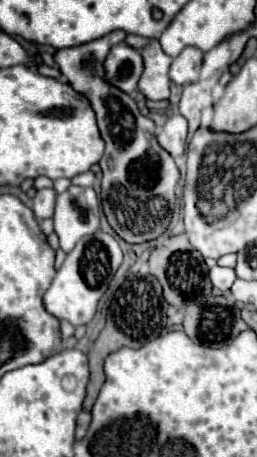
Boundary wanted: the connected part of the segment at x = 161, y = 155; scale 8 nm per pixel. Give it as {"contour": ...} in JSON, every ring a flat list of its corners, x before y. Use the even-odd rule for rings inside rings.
{"contour":[[112,31,100,39,84,45,58,49,54,53,54,63,60,73,68,79,70,87,88,99,96,113,96,123,100,135,106,143,106,151,100,159,102,169,102,207,110,227,126,243,144,243,160,237,172,217,174,191,180,179,178,167,170,153,166,153,154,137,154,121,144,117,136,101,122,93,118,87,106,81,104,61,112,45,126,39,124,31]]}

